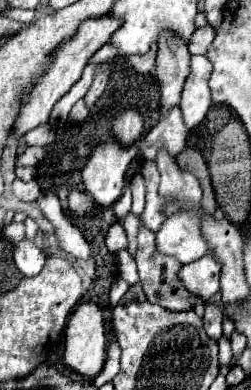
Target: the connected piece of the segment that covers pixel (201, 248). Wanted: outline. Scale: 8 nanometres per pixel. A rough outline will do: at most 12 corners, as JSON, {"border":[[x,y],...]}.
{"border":[[196,214],[168,216],[156,250],[186,264],[208,254]]}

